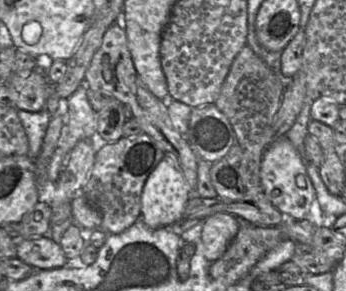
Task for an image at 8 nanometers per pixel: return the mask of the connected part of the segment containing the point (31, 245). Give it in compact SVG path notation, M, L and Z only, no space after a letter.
M49 237L16 239L16 258L34 270L63 268L68 259L58 243Z

